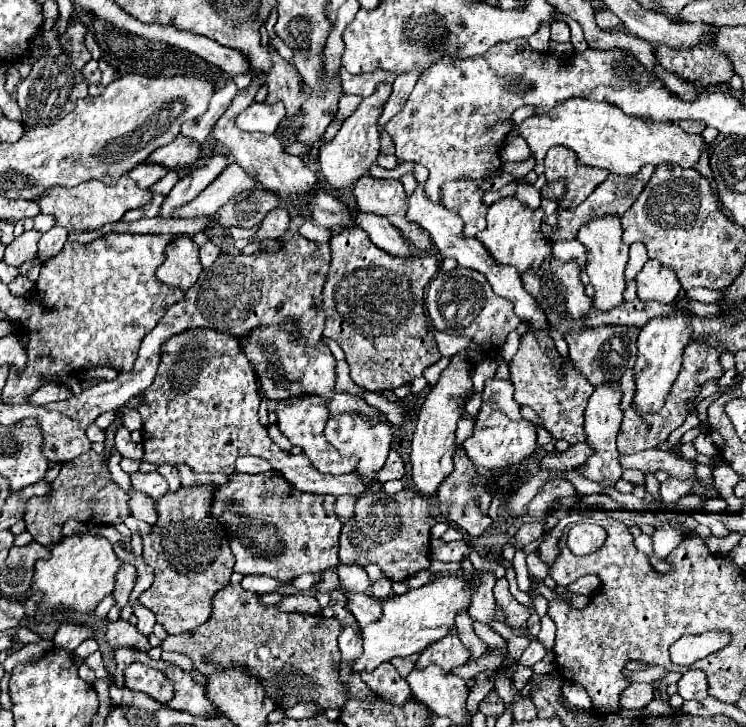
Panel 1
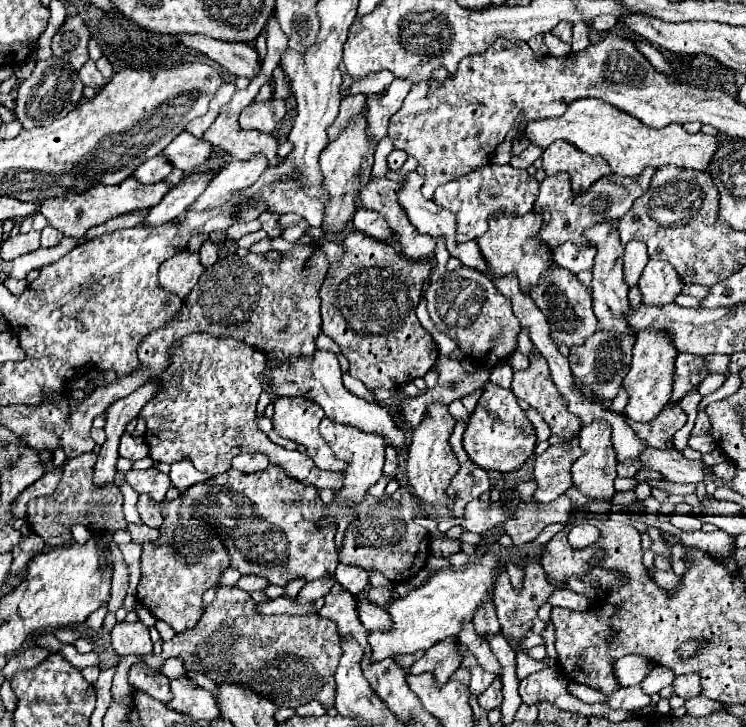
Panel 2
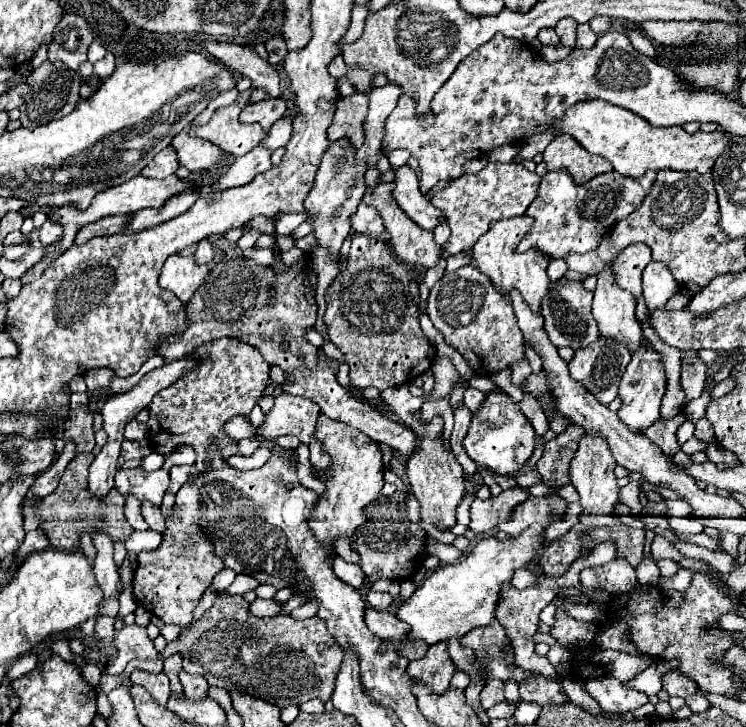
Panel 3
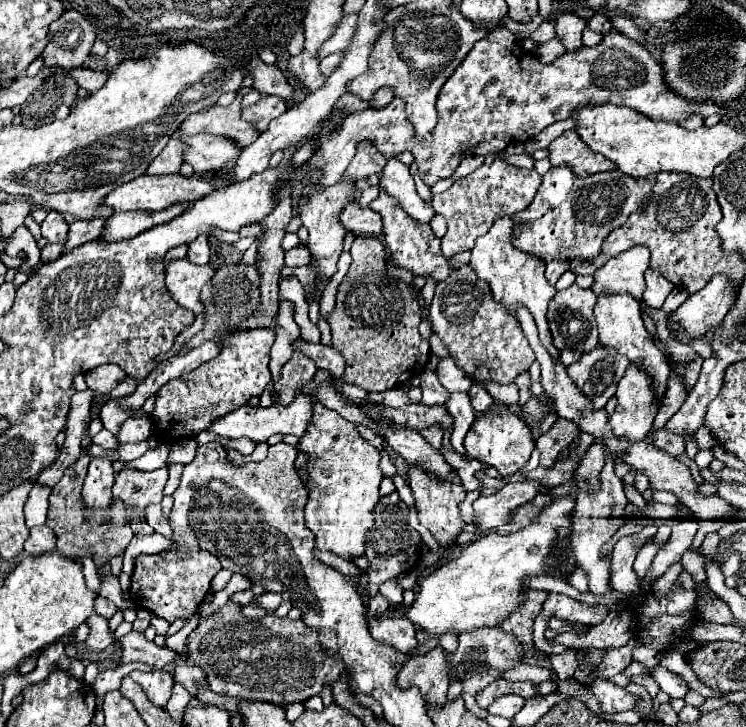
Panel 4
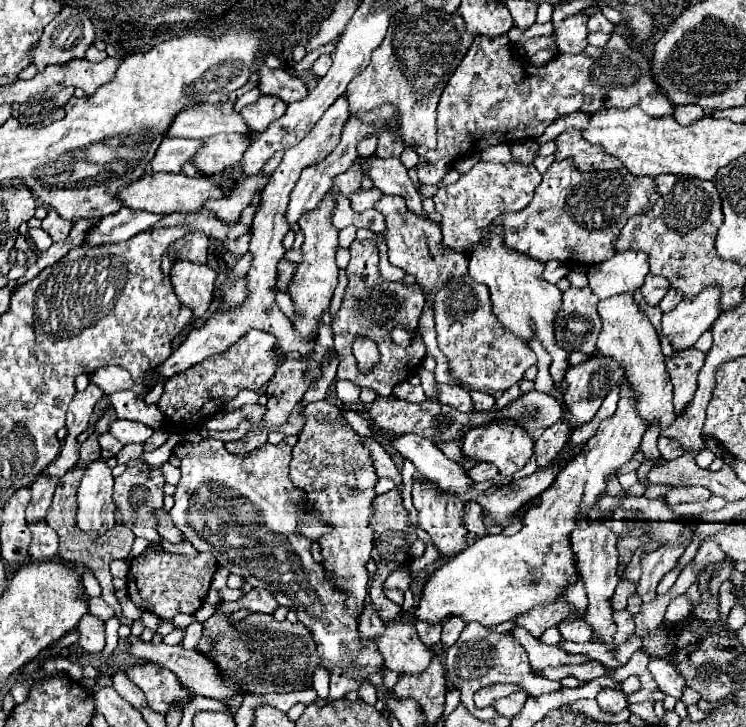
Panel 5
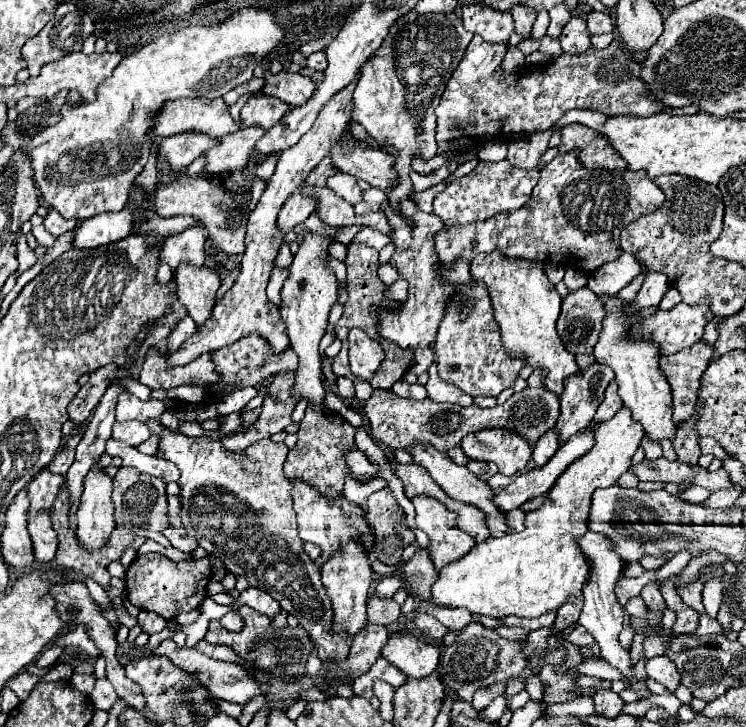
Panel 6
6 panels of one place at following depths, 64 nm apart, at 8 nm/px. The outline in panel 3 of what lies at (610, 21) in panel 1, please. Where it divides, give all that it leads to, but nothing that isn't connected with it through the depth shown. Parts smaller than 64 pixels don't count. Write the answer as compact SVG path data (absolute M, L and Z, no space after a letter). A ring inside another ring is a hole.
M594 16L588 24L592 26L592 30L596 34L604 34L604 32L612 30L612 18L608 18L608 16Z

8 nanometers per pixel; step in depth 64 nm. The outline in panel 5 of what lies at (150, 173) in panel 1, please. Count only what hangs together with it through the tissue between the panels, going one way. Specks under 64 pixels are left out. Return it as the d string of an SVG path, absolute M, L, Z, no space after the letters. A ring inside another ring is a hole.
M164 138L150 162L152 172L182 172L182 166L198 152L200 140Z

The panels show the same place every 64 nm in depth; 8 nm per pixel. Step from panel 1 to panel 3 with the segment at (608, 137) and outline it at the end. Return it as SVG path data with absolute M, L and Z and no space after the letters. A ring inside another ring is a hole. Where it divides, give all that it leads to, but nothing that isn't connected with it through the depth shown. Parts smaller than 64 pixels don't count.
M586 100L574 104L566 110L566 118L556 122L554 126L560 128L560 134L574 136L588 152L604 156L616 172L630 178L640 178L648 170L694 170L698 174L708 174L712 172L716 158L730 148L730 138L722 130L698 130L694 134L688 134L682 126L656 128L634 112L618 108L604 100Z

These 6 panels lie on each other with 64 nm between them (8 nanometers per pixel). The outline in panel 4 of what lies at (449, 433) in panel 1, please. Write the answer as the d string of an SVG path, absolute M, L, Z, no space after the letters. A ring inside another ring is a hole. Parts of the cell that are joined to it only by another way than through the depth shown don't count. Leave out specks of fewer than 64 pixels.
M410 466L410 488L412 488L412 494L414 494L414 500L416 500L416 510L418 510L418 518L420 518L420 524L426 526L432 536L436 538L436 542L442 546L442 548L450 548L450 546L456 546L456 536L464 530L464 520L460 518L460 502L464 500L464 488L460 484L460 478L458 474L454 476L448 476L444 482L426 474L424 470L420 470L418 466Z

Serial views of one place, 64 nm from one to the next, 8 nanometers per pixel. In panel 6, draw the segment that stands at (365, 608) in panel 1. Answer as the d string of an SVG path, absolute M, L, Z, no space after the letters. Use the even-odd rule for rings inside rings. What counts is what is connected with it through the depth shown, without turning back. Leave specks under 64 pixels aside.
M394 632L390 634L382 656L406 676L424 678L438 668L440 650L434 644L412 636L410 632Z

